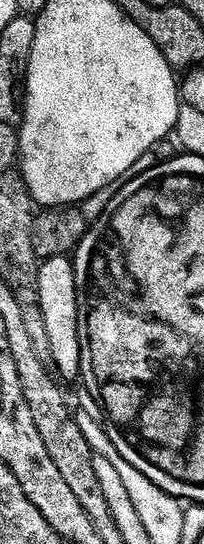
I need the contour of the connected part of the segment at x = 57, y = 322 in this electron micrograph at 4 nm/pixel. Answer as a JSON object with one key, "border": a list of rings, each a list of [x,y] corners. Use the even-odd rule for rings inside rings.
{"border":[[[66,255],[44,259],[39,263],[37,303],[43,306],[43,331],[51,346],[54,370],[67,379],[80,378],[81,341],[79,340],[79,284],[75,264]]]}

